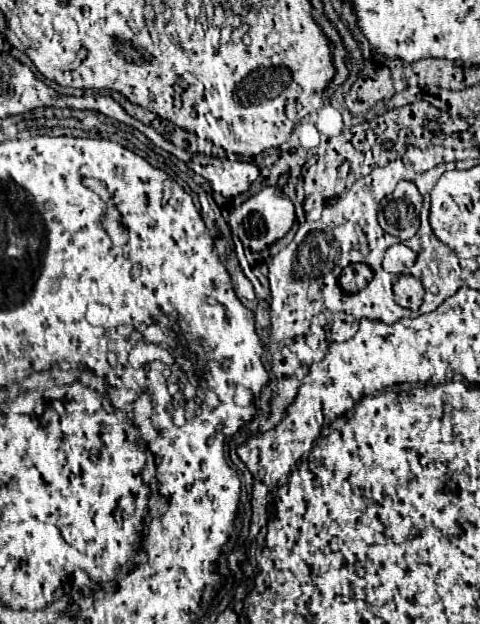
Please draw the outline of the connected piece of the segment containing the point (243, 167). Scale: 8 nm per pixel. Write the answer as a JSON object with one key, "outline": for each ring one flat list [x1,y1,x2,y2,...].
{"outline":[[194,153,192,161,194,173,202,175,206,181,210,181,212,189,224,197,234,197,244,193,260,175,258,167,252,163,242,161,230,161,228,157,208,157]]}

